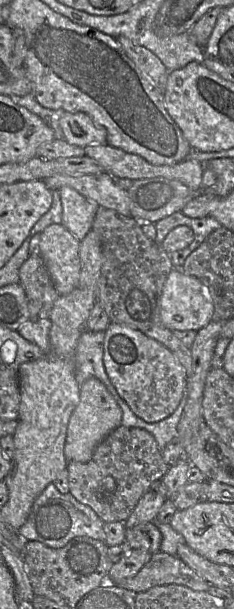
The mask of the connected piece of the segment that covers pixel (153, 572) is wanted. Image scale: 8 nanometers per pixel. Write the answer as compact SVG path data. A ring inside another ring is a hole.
M158 551L133 577L126 578L117 585L136 593L158 585L179 584L197 591L208 591L208 583L177 555Z

